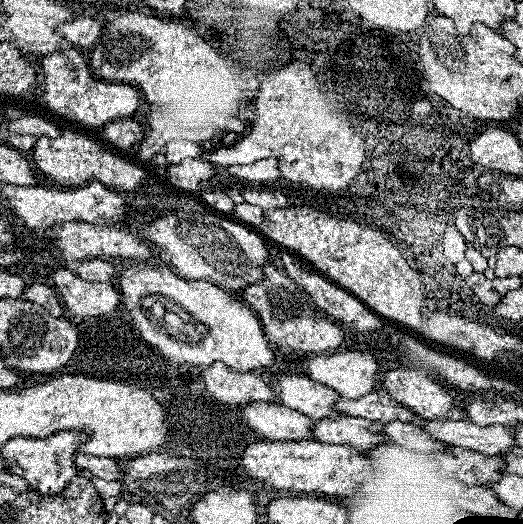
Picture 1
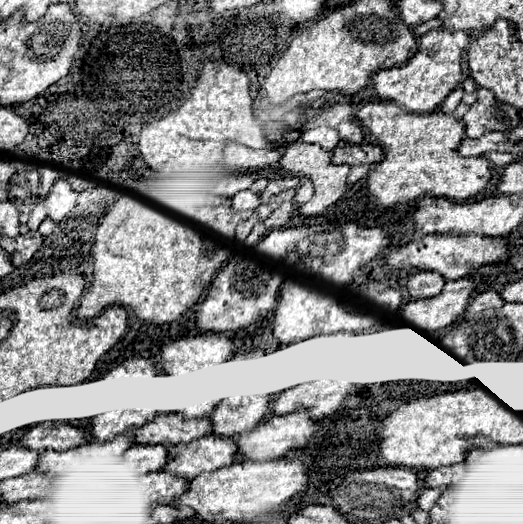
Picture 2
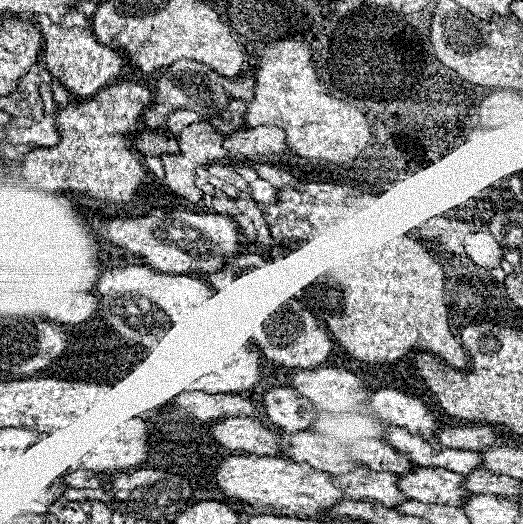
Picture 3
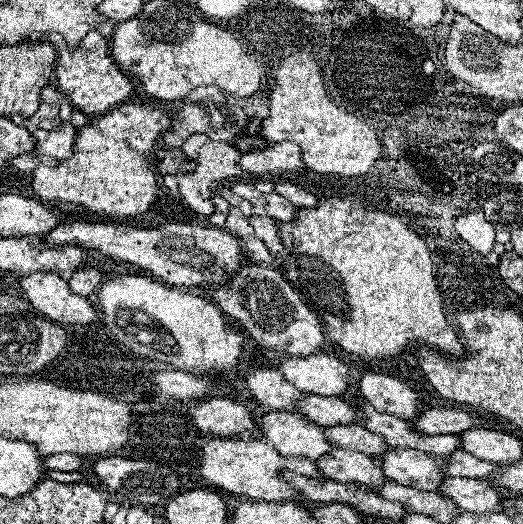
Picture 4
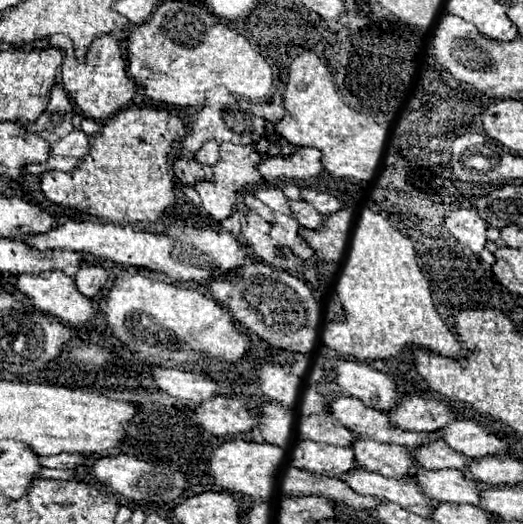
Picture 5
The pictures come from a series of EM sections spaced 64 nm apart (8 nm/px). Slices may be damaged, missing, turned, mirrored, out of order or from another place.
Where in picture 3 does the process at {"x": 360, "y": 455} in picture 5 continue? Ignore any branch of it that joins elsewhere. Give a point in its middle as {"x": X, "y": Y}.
{"x": 430, "y": 485}

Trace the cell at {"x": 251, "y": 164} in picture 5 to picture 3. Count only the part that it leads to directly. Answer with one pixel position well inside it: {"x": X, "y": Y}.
{"x": 205, "y": 144}

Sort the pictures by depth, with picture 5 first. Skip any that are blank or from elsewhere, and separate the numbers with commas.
5, 4, 3, 2, 1

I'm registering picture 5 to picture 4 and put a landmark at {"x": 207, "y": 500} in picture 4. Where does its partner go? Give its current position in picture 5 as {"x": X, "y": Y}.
{"x": 228, "y": 506}

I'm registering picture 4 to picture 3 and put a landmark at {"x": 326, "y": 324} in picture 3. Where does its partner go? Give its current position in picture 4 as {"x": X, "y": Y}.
{"x": 321, "y": 315}

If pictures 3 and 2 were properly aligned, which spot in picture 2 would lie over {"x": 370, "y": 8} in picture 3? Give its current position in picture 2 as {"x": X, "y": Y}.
{"x": 138, "y": 21}

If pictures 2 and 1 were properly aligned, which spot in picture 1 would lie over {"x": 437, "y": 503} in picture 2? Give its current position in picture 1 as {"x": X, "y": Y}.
{"x": 96, "y": 489}

